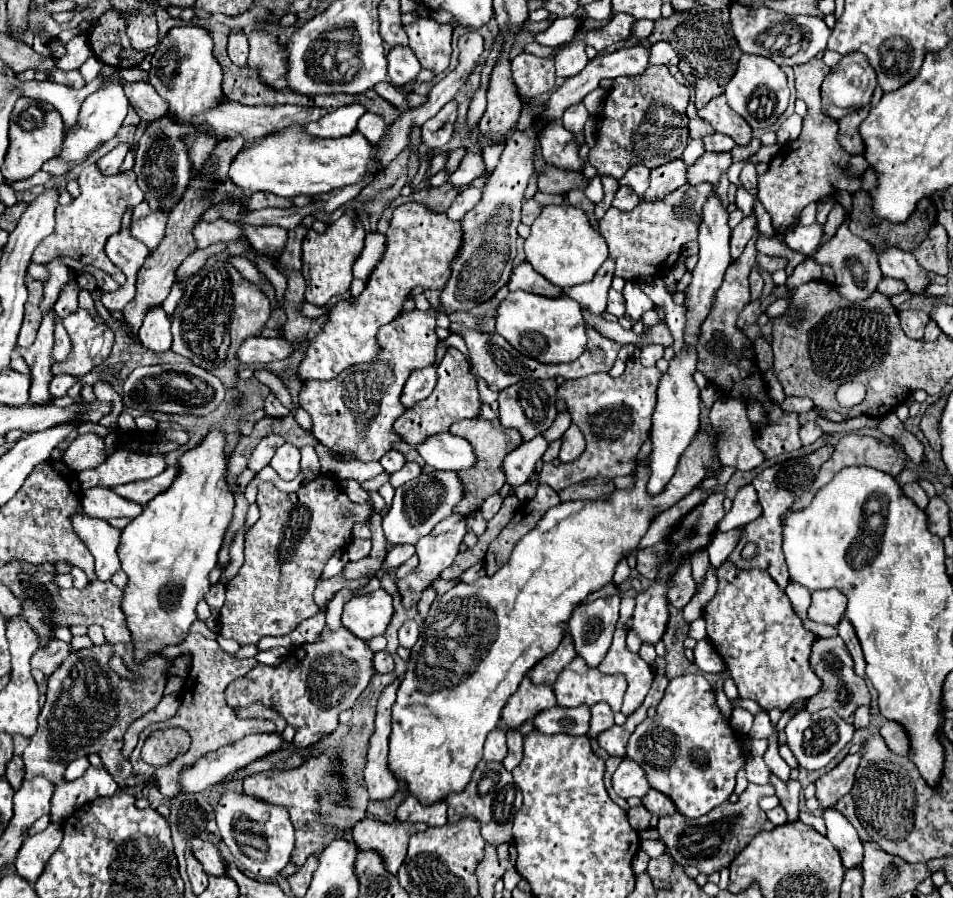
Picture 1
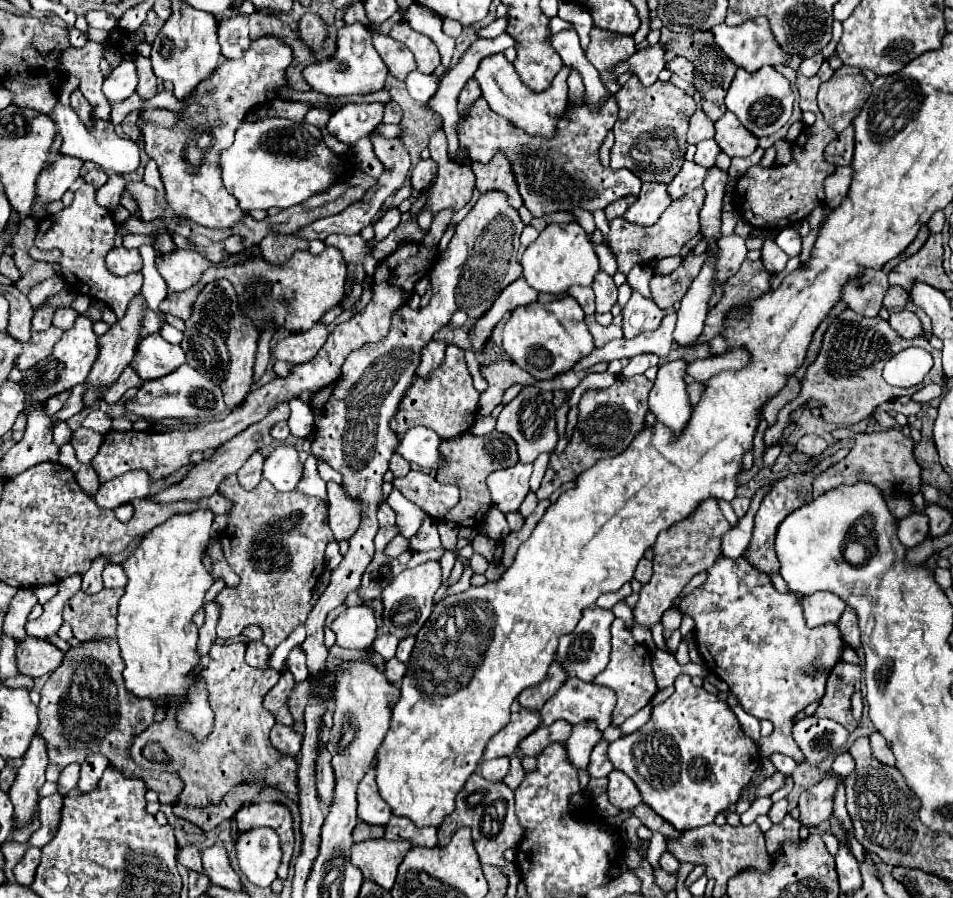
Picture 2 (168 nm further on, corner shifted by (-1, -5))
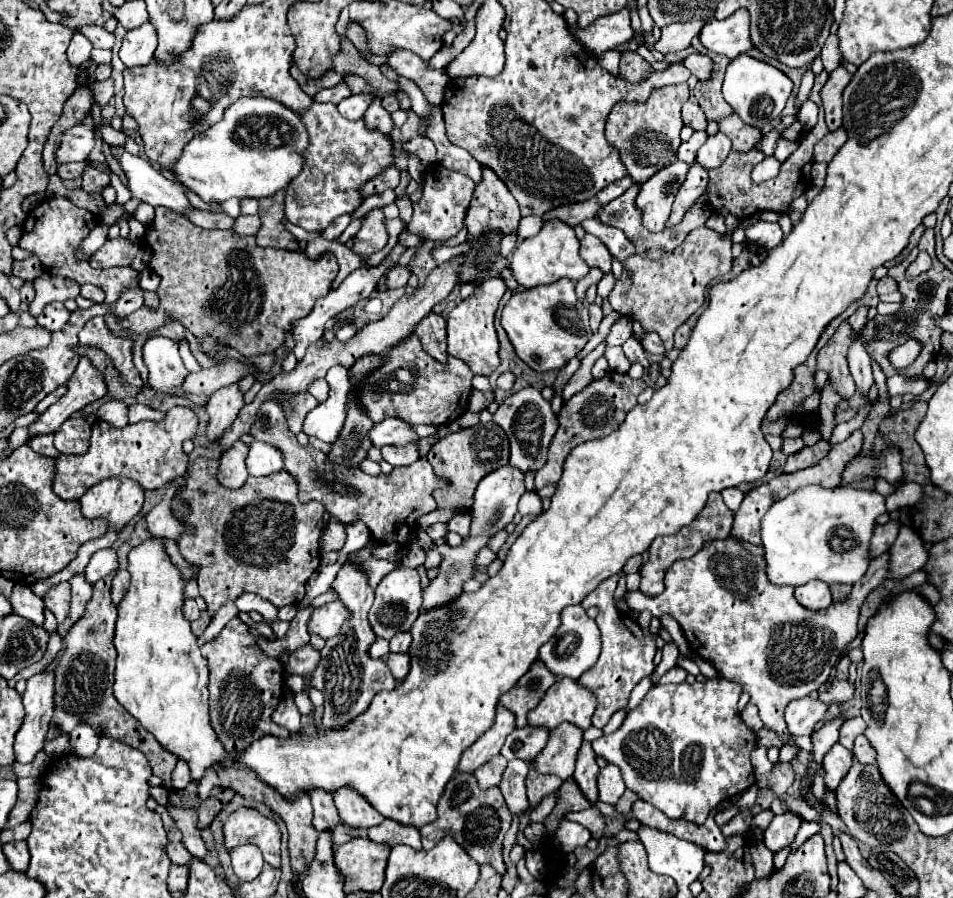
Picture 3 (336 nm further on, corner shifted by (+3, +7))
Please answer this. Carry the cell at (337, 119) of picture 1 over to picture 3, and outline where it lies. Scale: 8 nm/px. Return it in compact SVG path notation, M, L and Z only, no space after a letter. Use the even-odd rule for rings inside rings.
M373 93L351 95L351 97L343 99L343 101L337 105L337 109L339 109L339 113L341 113L345 119L349 119L349 121L359 121L359 119L363 119L365 111L369 109L369 105L371 105L375 99L377 99L377 97L375 97Z

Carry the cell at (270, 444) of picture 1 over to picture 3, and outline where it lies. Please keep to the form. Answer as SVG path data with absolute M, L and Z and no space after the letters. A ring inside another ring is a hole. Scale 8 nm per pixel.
M239 441L239 443L235 443L235 447L231 447L231 451L227 451L227 455L221 455L219 481L225 487L237 489L247 481L247 477L249 477L247 465L245 465L247 451L249 451L249 447L243 441Z

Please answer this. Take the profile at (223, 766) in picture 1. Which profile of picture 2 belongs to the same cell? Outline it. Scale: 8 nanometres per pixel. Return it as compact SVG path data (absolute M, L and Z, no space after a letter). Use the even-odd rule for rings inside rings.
M275 723L275 727L271 729L271 743L277 751L289 753L289 755L299 755L301 739L303 739L301 733L297 733L293 727L287 727L281 723Z

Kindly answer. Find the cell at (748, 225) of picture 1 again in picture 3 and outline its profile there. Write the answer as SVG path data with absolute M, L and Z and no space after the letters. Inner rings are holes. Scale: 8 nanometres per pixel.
M699 227L693 229L677 249L665 253L657 261L651 261L643 251L639 251L623 263L623 275L617 279L609 301L615 311L631 319L639 319L645 331L657 331L665 349L671 351L675 329L705 303L705 293L713 279L731 269L731 247L731 233L721 235L707 227Z

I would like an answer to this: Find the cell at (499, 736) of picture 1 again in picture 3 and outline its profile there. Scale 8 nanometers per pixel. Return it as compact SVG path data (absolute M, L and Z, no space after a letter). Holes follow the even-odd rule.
M495 755L491 761L487 761L483 767L479 767L473 775L479 781L479 787L487 789L493 785L499 785L499 779L507 767L507 759L503 755Z

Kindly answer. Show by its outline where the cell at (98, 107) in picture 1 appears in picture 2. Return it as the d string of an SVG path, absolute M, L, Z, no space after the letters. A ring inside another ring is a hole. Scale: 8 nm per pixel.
M121 61L121 65L117 69L111 71L111 75L105 79L103 83L103 93L107 97L107 101L119 103L123 99L127 99L127 95L131 95L137 87L137 69L135 69L135 61Z

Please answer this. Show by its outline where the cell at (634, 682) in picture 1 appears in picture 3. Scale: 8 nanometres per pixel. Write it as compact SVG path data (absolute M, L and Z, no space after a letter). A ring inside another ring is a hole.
M616 574L606 579L583 599L583 603L581 602L584 609L599 607L599 615L595 617L595 621L601 629L601 643L603 643L601 657L595 663L595 667L591 667L589 671L585 671L585 675L579 677L579 683L589 687L597 697L597 711L593 715L595 727L605 727L607 721L611 719L611 715L617 709L627 705L633 687L655 669L653 657L655 657L657 647L655 647L653 639L645 637L641 633L641 627L637 625L637 621L627 617L625 613L621 613L613 603L613 595L619 578L620 575Z

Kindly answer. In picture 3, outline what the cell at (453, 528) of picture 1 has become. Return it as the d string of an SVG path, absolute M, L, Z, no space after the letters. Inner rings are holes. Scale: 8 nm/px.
M401 565L389 575L385 575L375 589L375 603L369 611L369 621L371 621L375 635L383 639L391 639L395 633L409 631L413 621L421 613L421 603L423 603L423 589L421 589L421 577L417 569Z

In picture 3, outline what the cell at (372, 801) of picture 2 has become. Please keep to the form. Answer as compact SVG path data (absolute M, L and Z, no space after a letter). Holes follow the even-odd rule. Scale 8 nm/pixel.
M341 787L335 791L335 807L339 811L339 819L351 827L369 829L379 825L385 817L375 811L375 807L353 787Z

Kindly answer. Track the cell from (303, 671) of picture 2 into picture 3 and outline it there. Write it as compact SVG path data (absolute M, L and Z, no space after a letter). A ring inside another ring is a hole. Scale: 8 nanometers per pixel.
M307 692L294 694L294 702L302 715L307 715L314 709Z

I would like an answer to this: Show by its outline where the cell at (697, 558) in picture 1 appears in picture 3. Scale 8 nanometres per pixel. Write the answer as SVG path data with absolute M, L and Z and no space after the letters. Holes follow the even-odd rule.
M723 677L701 683L695 681L693 685L687 681L677 685L653 685L641 705L629 711L617 731L591 743L593 751L597 757L605 757L609 763L621 769L627 789L635 791L643 801L663 811L669 819L687 819L691 823L703 825L709 811L717 803L723 803L755 785L755 771L749 755L757 747L757 735L749 731L739 715L737 699L741 691L743 689L739 683L727 681Z

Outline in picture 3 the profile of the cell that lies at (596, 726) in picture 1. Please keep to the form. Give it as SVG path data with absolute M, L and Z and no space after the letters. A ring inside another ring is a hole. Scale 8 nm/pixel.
M561 723L551 731L545 749L535 757L535 767L539 773L557 775L567 779L575 771L577 751L583 743L583 729L573 723Z

